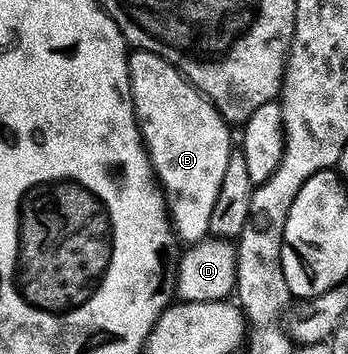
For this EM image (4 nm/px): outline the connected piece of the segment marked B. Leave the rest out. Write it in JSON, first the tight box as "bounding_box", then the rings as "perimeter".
{"bounding_box":[127,49,233,243],"perimeter":[[[135,49],[127,58],[131,94],[135,103],[135,117],[139,120],[139,133],[147,154],[155,168],[156,178],[161,182],[164,200],[167,202],[169,216],[174,229],[184,243],[202,241],[209,233],[209,215],[213,203],[217,203],[217,191],[221,191],[221,178],[225,176],[225,163],[229,163],[233,146],[228,122],[215,110],[215,106],[194,89],[170,61],[152,53],[150,49]]]}

